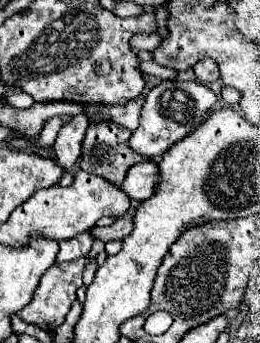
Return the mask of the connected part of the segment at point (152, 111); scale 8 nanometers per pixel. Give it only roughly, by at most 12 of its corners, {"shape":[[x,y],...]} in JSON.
{"shape":[[199,81],[147,93],[129,145],[161,157],[201,125],[217,95]]}

